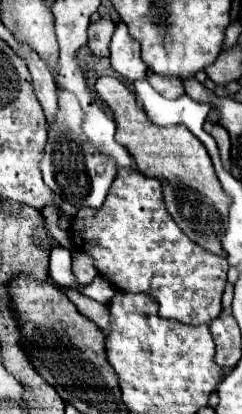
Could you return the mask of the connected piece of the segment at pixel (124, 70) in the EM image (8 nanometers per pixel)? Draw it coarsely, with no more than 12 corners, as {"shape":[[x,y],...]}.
{"shape":[[116,23],[110,45],[112,67],[128,81],[146,77],[140,43]]}

